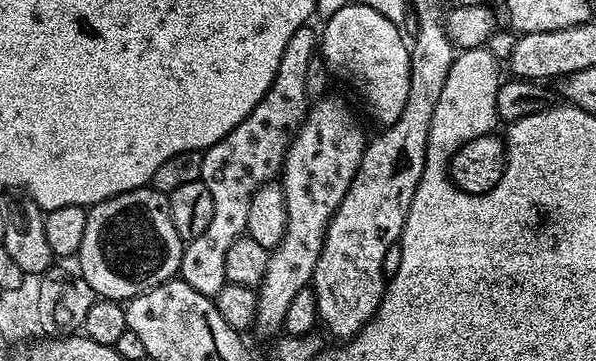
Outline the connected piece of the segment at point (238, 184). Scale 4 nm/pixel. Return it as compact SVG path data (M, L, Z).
M306 24L295 28L294 34L291 35L291 40L287 40L287 48L283 48L283 60L279 60L279 68L275 72L275 80L269 83L267 92L259 100L259 104L255 104L255 108L248 114L243 121L235 124L235 128L231 128L231 132L227 132L214 146L208 147L203 153L203 168L201 169L201 182L207 184L207 192L211 192L211 201L215 204L215 212L211 215L211 224L207 224L206 230L199 236L195 236L195 240L184 243L181 251L181 269L179 277L181 281L191 284L191 288L195 288L195 292L203 292L210 296L215 296L219 292L219 288L223 288L226 284L225 269L223 268L223 260L227 260L227 248L231 248L231 244L235 244L237 238L245 234L245 225L247 224L247 208L251 208L251 196L255 196L255 192L262 186L264 182L274 181L281 173L281 167L285 165L285 151L288 150L293 138L297 135L297 129L301 127L301 121L304 120L309 112L311 100L307 96L307 64L311 64L311 60L319 50L319 34L315 29L312 30L312 25Z

